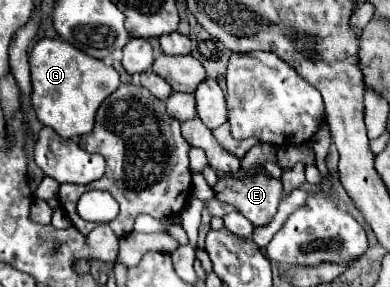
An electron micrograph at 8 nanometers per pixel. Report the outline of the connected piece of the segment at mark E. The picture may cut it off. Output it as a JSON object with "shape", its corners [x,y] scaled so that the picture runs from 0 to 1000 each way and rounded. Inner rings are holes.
{"shape":[[[669,589],[623,617],[572,610],[546,652],[551,693],[597,714],[649,784],[685,784],[721,700],[721,624],[679,610]]]}

